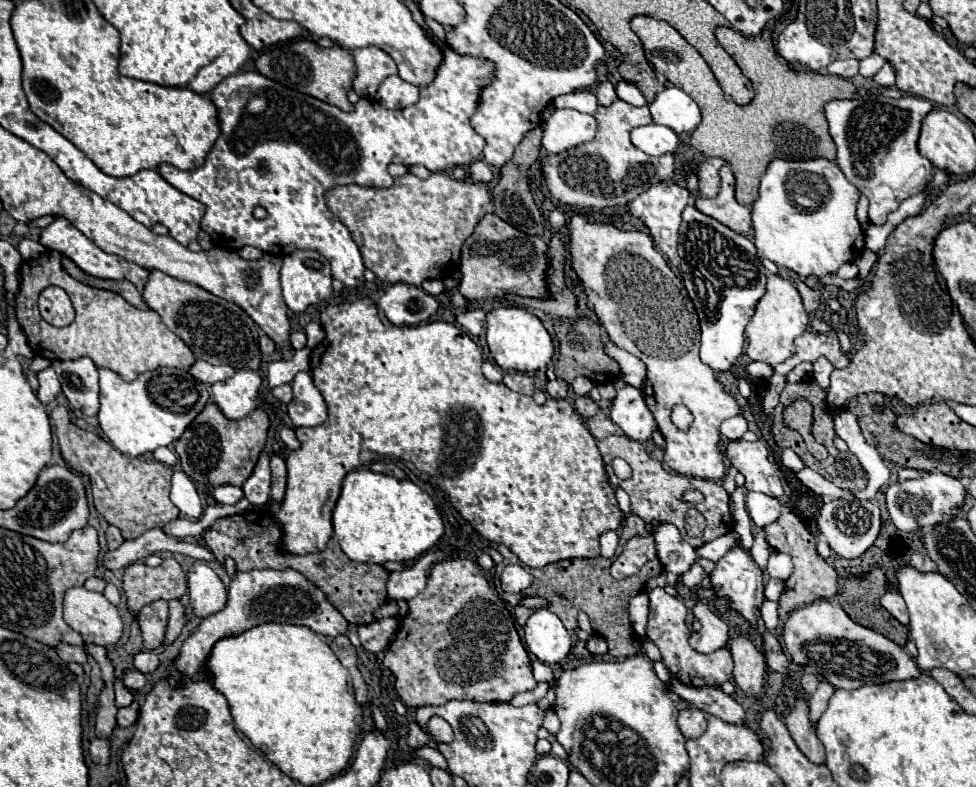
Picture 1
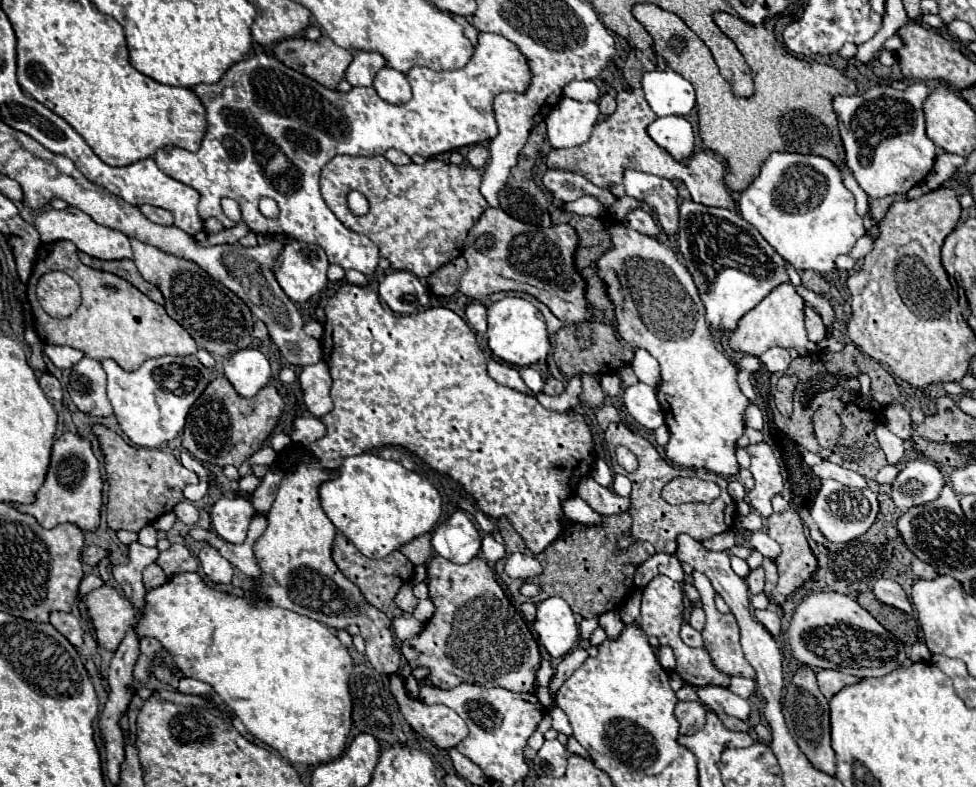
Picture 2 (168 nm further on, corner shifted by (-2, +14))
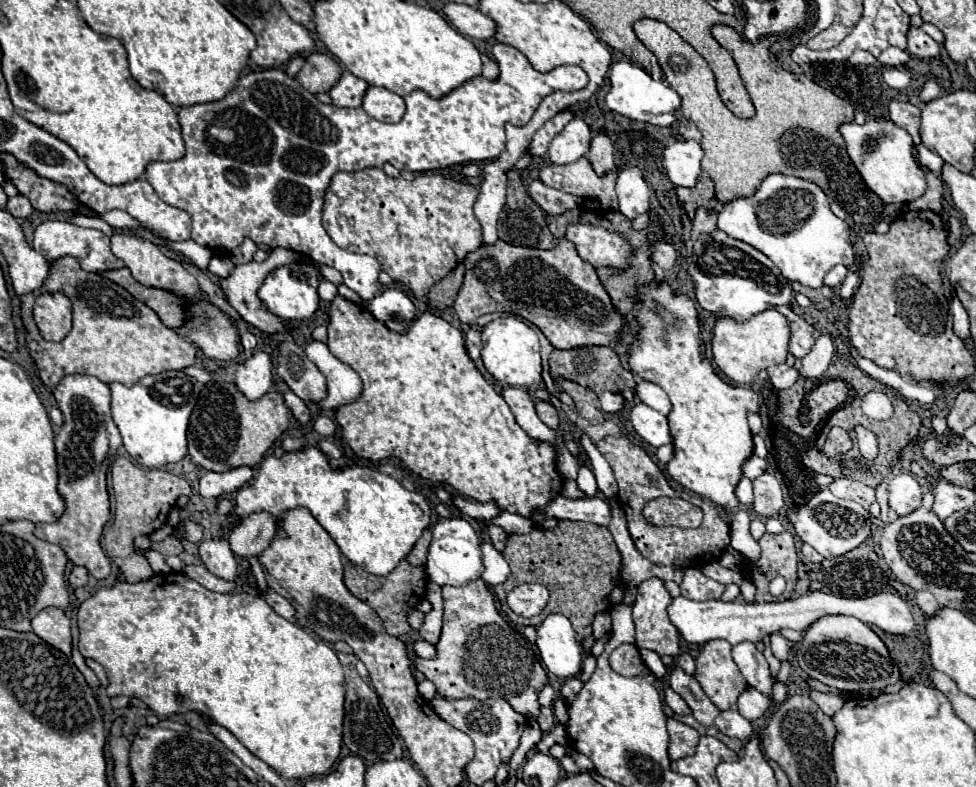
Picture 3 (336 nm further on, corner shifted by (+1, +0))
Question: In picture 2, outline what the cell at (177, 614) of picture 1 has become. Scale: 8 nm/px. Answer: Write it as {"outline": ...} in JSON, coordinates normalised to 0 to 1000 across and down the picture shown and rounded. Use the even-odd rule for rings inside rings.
{"outline":[[[194,727],[181,729],[171,742],[153,750],[149,755],[149,773],[142,790],[134,765],[110,742],[93,750],[89,760],[81,760],[79,770],[83,783],[95,788],[99,813],[110,826],[118,826],[126,813],[128,801],[136,793],[140,793],[142,811],[161,811],[177,834],[177,844],[185,851],[185,856],[216,869],[235,902],[251,920],[251,925],[261,938],[284,953],[298,971],[325,973],[351,958],[362,922],[362,892],[358,882],[358,856],[362,851],[362,839],[345,808],[329,790],[292,773],[255,770],[253,760],[241,760],[237,755],[222,752],[208,742],[202,729]]]}

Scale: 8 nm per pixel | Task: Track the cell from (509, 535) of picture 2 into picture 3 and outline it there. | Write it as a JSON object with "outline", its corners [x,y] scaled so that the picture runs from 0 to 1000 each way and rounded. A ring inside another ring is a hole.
{"outline":[[[576,661],[568,673],[557,676],[553,671],[547,671],[543,679],[523,679],[514,704],[523,717],[525,729],[516,742],[508,745],[506,752],[510,755],[514,775],[527,793],[553,795],[561,780],[578,780],[586,790],[590,811],[598,813],[600,808],[607,806],[609,780],[621,778],[637,765],[639,757],[639,740],[635,734],[637,706],[627,686],[627,679],[619,668]],[[537,740],[555,742],[564,752],[564,762],[559,773],[553,778],[553,783],[541,788],[529,783],[518,767],[518,755]]]}

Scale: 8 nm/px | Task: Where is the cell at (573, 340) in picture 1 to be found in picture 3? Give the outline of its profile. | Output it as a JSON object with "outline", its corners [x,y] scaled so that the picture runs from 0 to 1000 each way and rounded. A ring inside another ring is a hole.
{"outline":[[[598,440],[598,442],[586,442],[586,445],[566,445],[564,473],[566,473],[566,480],[580,480],[580,483],[592,485],[594,490],[609,496],[613,503],[621,496],[635,501],[639,496],[650,496],[650,490],[652,490],[648,473],[637,468],[633,450],[623,440]]]}

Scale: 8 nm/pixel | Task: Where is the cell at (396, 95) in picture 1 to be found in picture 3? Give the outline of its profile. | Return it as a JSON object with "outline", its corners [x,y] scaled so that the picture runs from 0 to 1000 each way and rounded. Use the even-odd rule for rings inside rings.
{"outline":[[[377,109],[375,119],[373,119],[373,130],[371,137],[389,155],[410,155],[414,142],[416,142],[416,132],[414,125],[395,114],[395,112],[387,112],[387,109]]]}

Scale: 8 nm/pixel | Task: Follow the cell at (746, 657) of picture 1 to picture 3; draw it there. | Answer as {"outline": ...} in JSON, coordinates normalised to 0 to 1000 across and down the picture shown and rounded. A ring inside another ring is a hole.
{"outline":[[[727,813],[717,823],[717,834],[713,836],[711,861],[736,902],[754,902],[756,884],[766,874],[748,826],[750,821],[744,813]]]}

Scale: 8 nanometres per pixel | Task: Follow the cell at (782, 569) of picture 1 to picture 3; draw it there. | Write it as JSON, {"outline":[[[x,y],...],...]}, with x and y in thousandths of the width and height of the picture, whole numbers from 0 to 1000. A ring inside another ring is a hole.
{"outline":[[[758,645],[750,656],[750,663],[748,663],[748,668],[750,668],[750,676],[748,676],[750,689],[748,689],[748,694],[756,701],[760,714],[770,714],[770,712],[775,712],[779,706],[779,694],[768,679],[768,661],[770,661],[768,651]]]}

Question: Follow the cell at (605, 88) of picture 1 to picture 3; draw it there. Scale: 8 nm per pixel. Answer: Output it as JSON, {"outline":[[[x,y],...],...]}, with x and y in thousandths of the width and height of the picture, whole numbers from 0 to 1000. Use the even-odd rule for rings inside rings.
{"outline":[[[613,170],[611,175],[607,175],[607,186],[605,186],[605,193],[600,196],[600,201],[605,203],[605,208],[613,224],[621,224],[631,216],[629,186],[621,170]]]}

